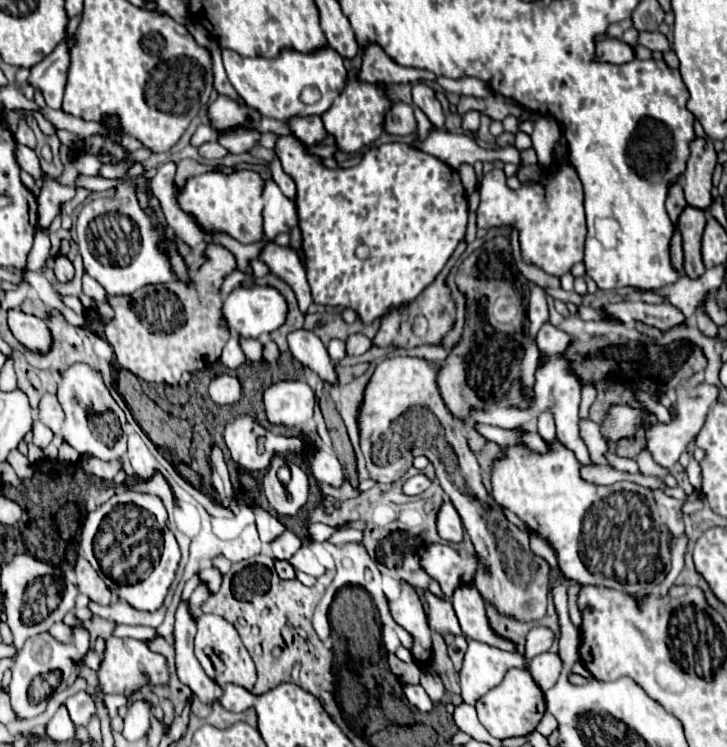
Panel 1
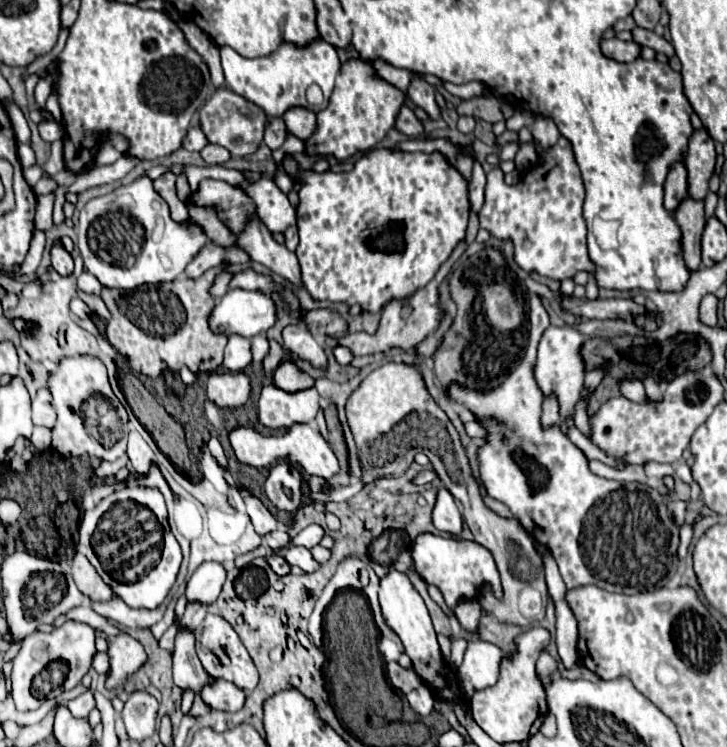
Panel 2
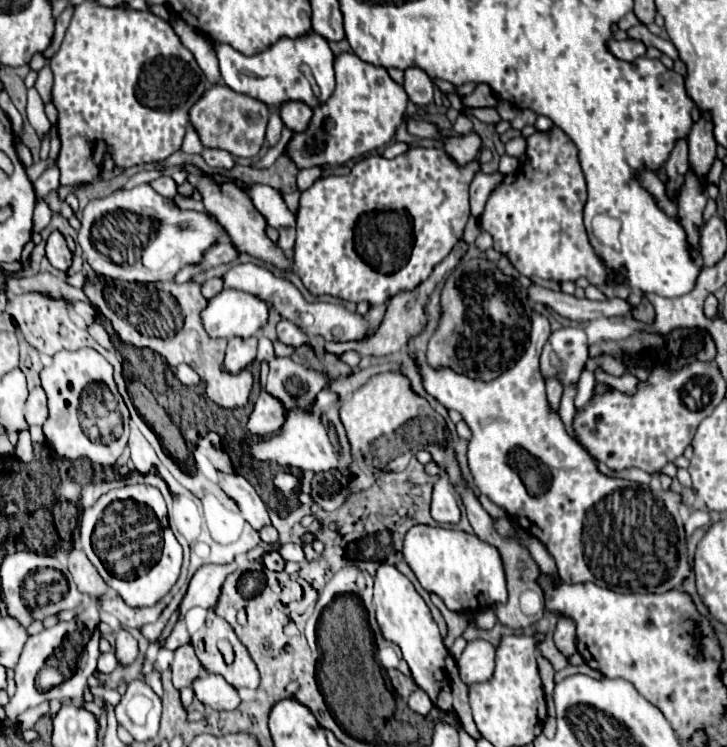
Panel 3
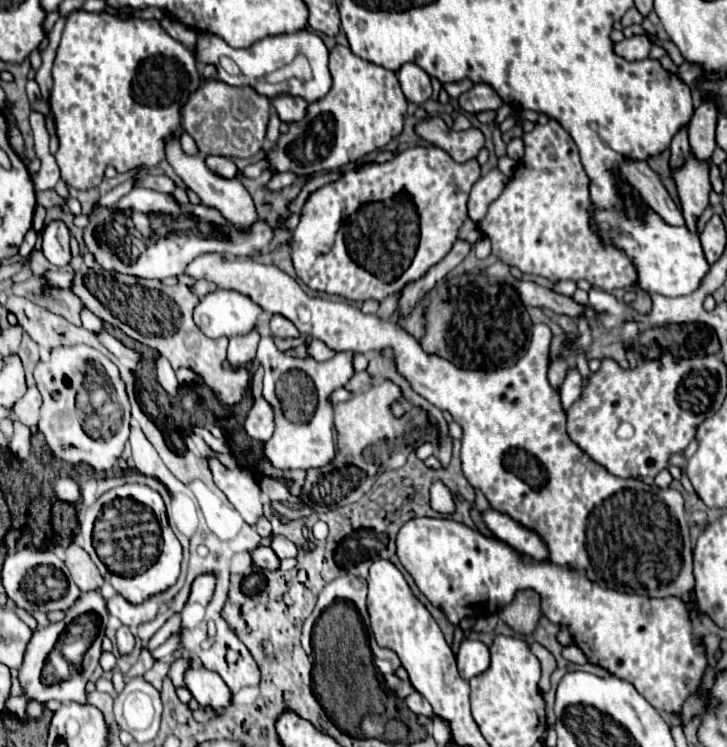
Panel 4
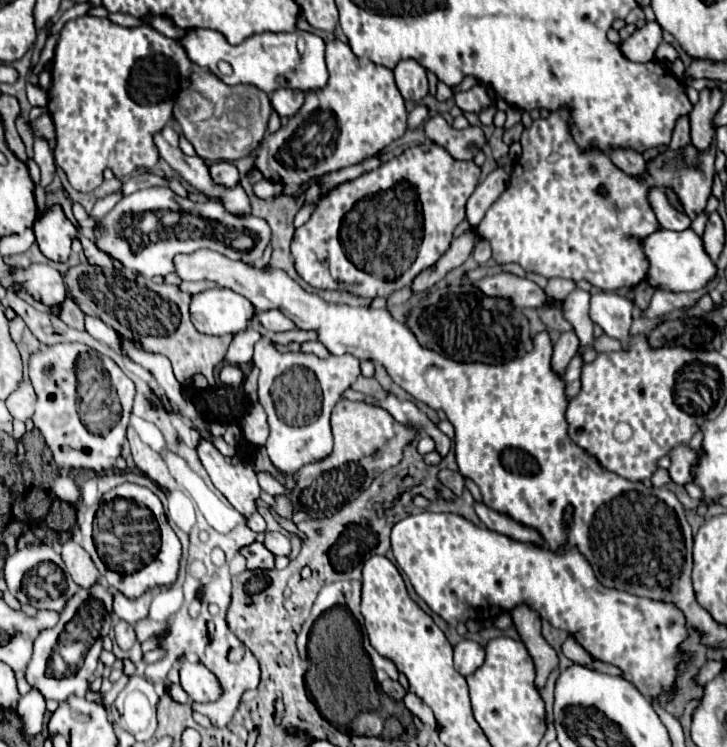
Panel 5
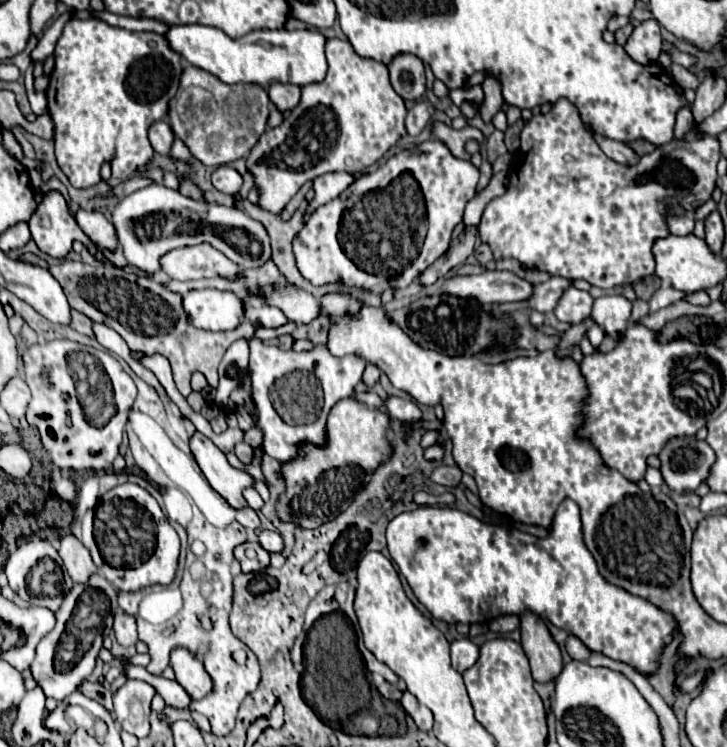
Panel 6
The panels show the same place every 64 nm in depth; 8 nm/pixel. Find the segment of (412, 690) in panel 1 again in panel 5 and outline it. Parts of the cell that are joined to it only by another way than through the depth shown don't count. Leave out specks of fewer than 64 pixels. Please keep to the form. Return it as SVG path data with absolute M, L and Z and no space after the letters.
M408 692L408 694L404 696L404 706L406 706L414 716L418 716L422 724L426 724L426 726L430 726L430 728L436 728L436 722L434 722L434 714L432 714L432 710L430 710L430 708L428 708L428 706L426 706L416 694Z

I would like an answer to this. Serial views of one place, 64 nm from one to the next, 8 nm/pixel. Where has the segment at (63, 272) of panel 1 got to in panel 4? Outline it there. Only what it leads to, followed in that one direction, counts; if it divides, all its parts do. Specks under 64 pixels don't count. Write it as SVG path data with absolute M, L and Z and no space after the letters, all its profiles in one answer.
M56 220L44 226L42 252L54 266L66 266L70 262L70 230L64 222Z

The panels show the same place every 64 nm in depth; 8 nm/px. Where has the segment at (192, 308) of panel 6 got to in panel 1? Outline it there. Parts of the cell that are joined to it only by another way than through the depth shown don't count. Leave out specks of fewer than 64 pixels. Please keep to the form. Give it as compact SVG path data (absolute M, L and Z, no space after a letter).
M234 288L222 304L222 318L232 332L238 332L242 338L258 338L280 328L286 320L286 302L276 288Z

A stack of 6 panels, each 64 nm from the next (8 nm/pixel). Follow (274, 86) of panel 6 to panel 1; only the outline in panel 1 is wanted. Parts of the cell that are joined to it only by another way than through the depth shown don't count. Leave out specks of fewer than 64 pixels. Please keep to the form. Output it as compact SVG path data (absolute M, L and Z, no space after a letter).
M294 116L288 120L288 128L304 144L316 144L326 136L320 116Z

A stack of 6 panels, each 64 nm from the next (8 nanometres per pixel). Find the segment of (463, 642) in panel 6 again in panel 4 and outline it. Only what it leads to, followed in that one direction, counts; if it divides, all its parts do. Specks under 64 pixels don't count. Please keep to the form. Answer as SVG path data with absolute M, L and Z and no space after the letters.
M462 640L456 662L460 676L464 680L470 680L474 674L482 674L482 670L486 670L486 666L490 664L488 646L480 640Z

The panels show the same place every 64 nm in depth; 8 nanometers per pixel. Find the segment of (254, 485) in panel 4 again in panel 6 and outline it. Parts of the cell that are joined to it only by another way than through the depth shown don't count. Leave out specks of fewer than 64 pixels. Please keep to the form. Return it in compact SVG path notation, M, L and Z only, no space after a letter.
M198 430L190 438L190 452L196 458L202 474L208 480L208 484L222 498L226 498L226 502L232 508L248 506L244 496L242 496L242 490L254 486L250 474L232 468L228 464L226 456L222 454L222 450L212 440L208 440L204 434L200 434Z

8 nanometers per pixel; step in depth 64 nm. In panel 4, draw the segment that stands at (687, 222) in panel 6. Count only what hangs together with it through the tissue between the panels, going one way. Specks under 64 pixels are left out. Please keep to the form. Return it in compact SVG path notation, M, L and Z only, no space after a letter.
M624 160L620 164L624 180L628 180L642 196L646 206L656 212L670 226L684 226L684 216L680 208L672 202L666 188L660 182L660 176L644 160Z

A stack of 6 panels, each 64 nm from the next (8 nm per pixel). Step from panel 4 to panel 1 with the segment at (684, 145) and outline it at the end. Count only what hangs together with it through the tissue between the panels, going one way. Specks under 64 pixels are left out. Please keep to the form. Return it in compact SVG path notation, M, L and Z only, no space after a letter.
M676 180L670 188L668 188L668 198L666 198L666 212L670 216L672 222L678 220L680 212L684 210L686 206L686 198L684 198L684 190L682 190L682 184Z

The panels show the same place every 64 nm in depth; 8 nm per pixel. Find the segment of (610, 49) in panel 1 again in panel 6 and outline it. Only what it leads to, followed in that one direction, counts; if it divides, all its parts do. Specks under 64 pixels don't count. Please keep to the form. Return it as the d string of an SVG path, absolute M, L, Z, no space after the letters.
M646 20L646 22L638 24L632 30L624 50L638 64L654 64L662 50L662 36L660 36L658 22Z

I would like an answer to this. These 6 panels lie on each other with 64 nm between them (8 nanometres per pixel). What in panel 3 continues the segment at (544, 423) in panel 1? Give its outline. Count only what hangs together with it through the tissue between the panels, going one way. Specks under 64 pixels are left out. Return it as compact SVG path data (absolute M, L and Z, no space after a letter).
M548 378L546 380L546 392L548 392L548 398L550 398L550 406L554 406L554 410L558 410L558 406L560 406L562 390L564 390L564 386L558 378Z

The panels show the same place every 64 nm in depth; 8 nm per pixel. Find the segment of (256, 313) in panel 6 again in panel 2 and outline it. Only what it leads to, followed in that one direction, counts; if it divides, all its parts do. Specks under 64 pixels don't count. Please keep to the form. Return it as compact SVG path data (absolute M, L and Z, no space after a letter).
M290 324L282 330L282 340L284 346L294 354L304 360L308 360L316 368L326 366L326 354L324 348L314 340L314 336L306 330L304 324Z

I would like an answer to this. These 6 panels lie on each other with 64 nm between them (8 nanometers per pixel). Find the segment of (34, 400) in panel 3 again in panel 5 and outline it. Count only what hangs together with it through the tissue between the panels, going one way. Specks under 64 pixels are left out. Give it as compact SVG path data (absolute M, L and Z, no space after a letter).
M22 380L18 384L18 388L4 400L8 412L22 422L30 420L30 414L34 412L34 388L30 386L30 382Z

